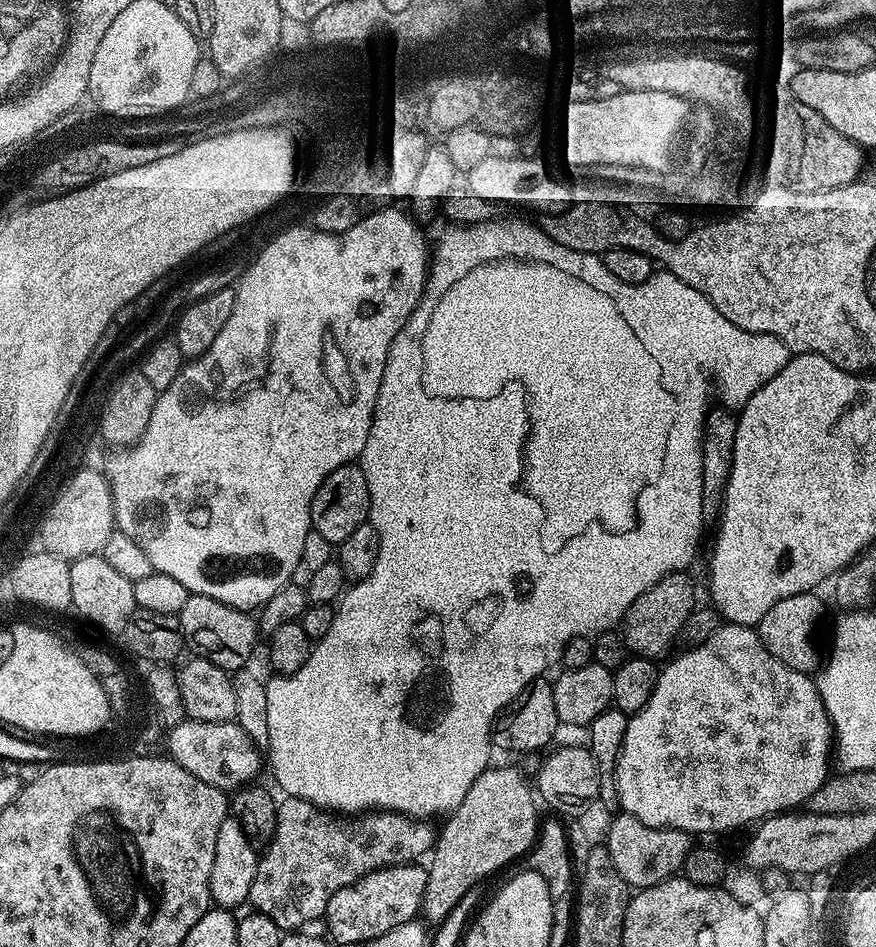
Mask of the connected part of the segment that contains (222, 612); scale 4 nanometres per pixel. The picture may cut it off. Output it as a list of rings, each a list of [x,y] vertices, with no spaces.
[[[190,594],[178,618],[185,641],[197,651],[195,653],[199,657],[214,662],[227,672],[241,670],[249,663],[247,660],[254,650],[260,631],[257,619],[245,609],[226,606],[206,595]]]

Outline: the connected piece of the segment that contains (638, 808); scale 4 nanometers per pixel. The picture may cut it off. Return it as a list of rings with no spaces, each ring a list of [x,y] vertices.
[[[725,623],[714,634],[710,634],[706,642],[679,654],[681,656],[673,655],[667,661],[669,664],[660,668],[660,677],[654,686],[654,694],[650,694],[650,702],[646,702],[642,710],[629,715],[620,756],[616,759],[616,799],[619,807],[627,815],[638,818],[648,827],[677,828],[689,834],[696,834],[696,832],[728,832],[731,828],[742,827],[743,824],[752,826],[767,817],[807,805],[812,795],[829,777],[828,760],[830,764],[834,756],[832,723],[816,689],[815,679],[809,673],[794,670],[786,666],[786,662],[774,658],[774,654],[766,650],[759,631],[746,624]]]

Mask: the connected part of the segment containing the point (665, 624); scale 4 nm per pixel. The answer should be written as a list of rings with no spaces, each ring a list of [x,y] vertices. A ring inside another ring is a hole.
[[[687,571],[671,572],[633,602],[622,621],[622,635],[629,653],[659,661],[660,656],[667,657],[673,651],[671,648],[676,644],[678,630],[682,630],[682,622],[686,622],[698,604],[696,588],[688,575]]]

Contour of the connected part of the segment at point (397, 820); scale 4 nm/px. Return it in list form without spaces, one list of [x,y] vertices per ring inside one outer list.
[[[293,796],[281,799],[276,809],[276,829],[272,840],[263,849],[256,862],[254,882],[250,886],[247,903],[266,918],[270,918],[281,930],[304,930],[307,924],[323,917],[328,910],[330,898],[346,886],[358,882],[366,874],[393,864],[410,864],[427,857],[434,843],[434,832],[428,829],[429,821],[424,818],[405,816],[402,812],[373,811],[360,814],[352,825],[343,824],[343,819],[316,808],[310,802]]]

